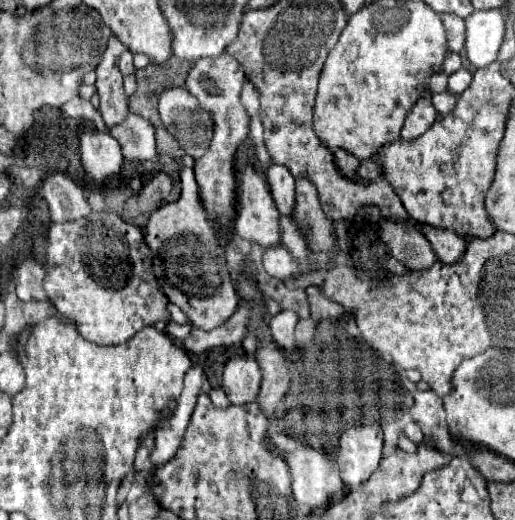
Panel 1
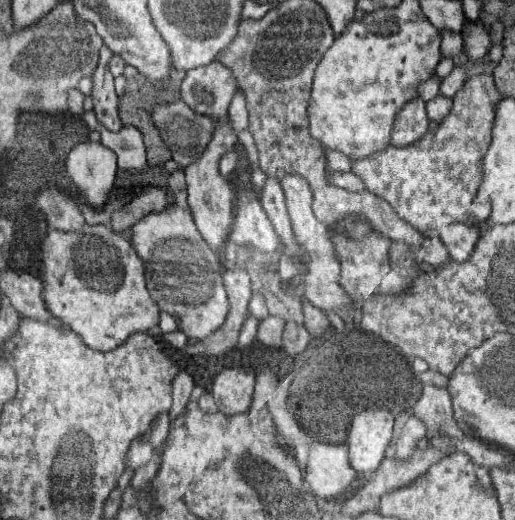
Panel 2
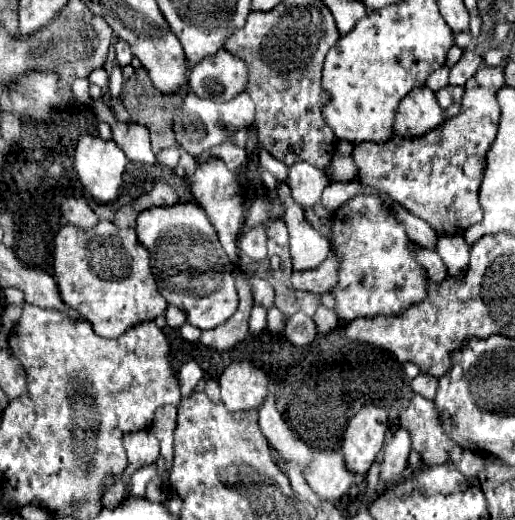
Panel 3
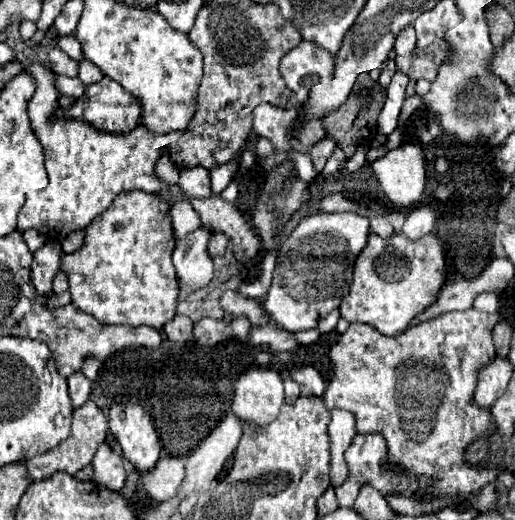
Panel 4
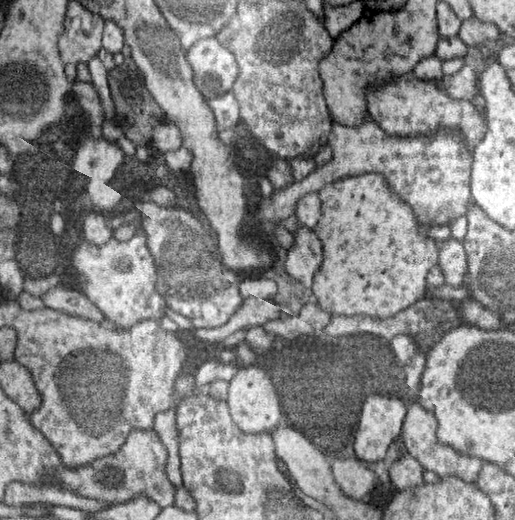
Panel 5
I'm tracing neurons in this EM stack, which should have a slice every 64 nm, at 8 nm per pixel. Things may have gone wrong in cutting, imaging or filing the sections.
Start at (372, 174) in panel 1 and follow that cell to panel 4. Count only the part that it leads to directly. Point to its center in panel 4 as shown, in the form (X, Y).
(169, 173)

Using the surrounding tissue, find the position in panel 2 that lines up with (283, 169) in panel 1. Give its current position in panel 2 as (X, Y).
(275, 177)

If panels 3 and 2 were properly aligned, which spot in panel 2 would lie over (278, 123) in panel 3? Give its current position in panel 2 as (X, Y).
(270, 131)

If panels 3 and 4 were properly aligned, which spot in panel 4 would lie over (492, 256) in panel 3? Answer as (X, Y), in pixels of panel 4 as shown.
(10, 261)

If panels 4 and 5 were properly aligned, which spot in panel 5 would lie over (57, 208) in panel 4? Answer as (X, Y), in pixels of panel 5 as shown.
(436, 198)

